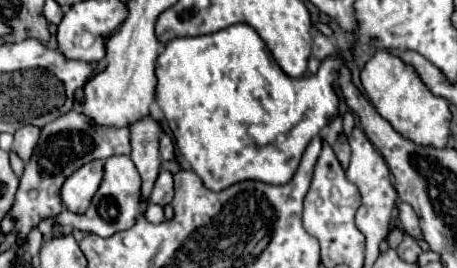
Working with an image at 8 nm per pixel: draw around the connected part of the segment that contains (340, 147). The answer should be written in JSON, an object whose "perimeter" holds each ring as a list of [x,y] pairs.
{"perimeter":[[[340,134],[340,140],[334,144],[334,154],[340,160],[342,168],[346,170],[348,164],[350,164],[350,146],[348,146],[348,140],[346,140],[344,134]]]}

